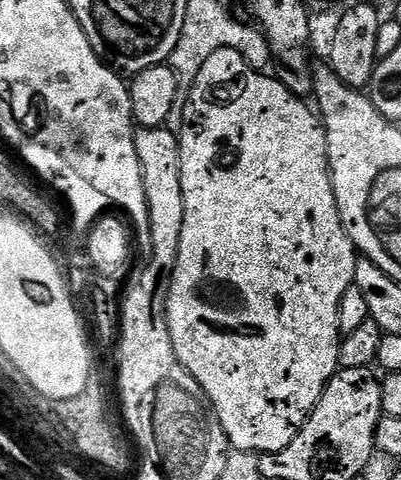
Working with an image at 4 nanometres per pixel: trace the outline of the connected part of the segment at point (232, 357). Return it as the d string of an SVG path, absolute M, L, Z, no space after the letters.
M223 49L214 51L214 55L202 63L198 79L194 79L191 89L187 90L188 102L182 105L184 126L178 129L182 155L182 203L186 207L186 215L182 215L182 243L178 243L178 263L174 267L172 286L166 299L166 319L170 343L174 343L174 355L178 355L182 367L194 375L207 395L208 404L220 421L229 446L242 453L257 455L277 453L290 447L300 428L311 417L328 381L337 373L342 340L338 307L342 295L346 295L355 282L358 260L358 250L344 229L338 203L334 199L332 176L328 174L324 126L307 100L300 100L275 76L268 75L259 69L251 69L236 49Z

